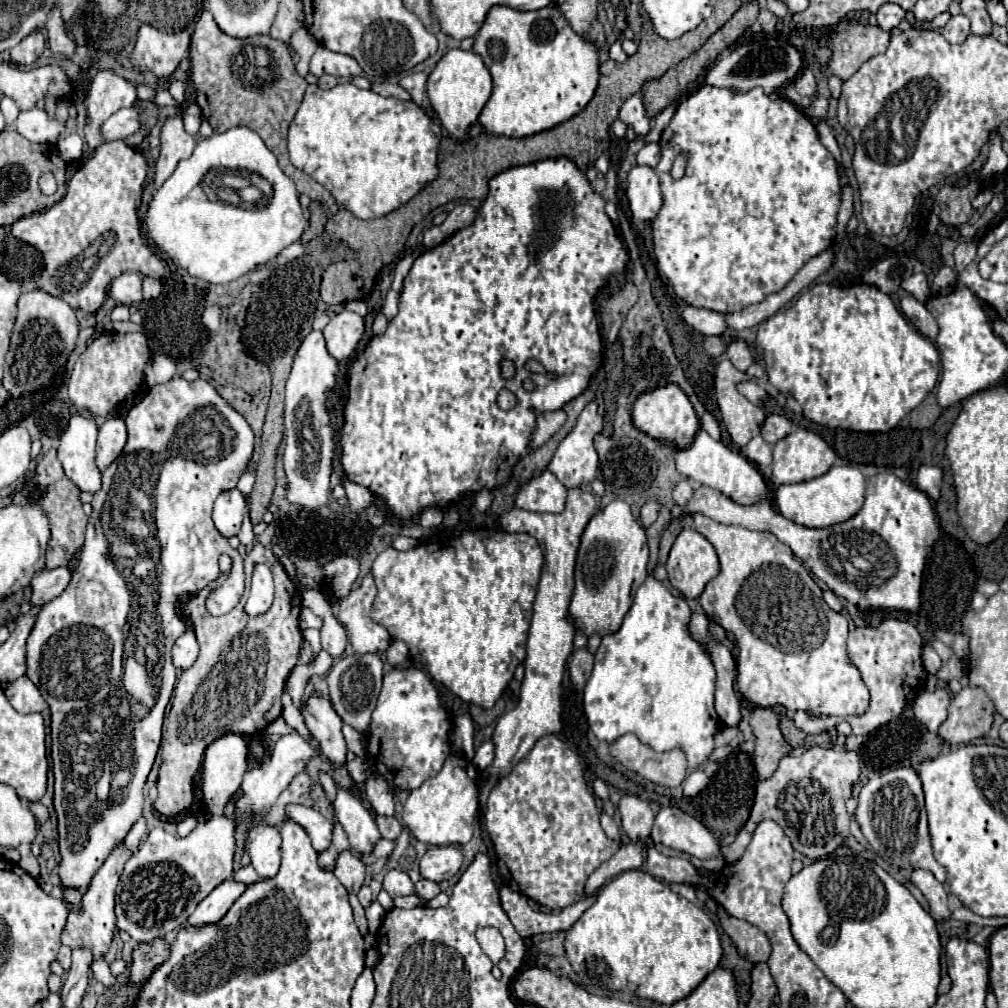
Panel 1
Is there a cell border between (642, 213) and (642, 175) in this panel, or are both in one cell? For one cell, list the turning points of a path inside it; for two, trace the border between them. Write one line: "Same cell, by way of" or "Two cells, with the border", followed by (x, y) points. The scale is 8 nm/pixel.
Same cell, by way of (647, 204), (647, 191)

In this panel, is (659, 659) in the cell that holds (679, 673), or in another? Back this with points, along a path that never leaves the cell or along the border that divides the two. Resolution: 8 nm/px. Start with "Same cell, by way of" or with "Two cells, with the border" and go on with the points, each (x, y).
Same cell, by way of (666, 672)

